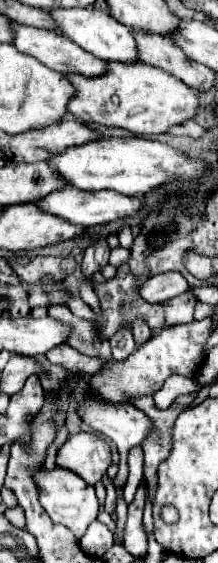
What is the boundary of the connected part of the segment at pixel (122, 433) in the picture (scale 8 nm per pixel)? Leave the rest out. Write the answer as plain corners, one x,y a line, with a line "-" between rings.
85,398
85,400
79,404
77,412
79,412
79,416
83,418
83,422
85,422
87,426
91,426
93,430
103,432
105,436
109,436
109,438
115,442
115,446
119,448
121,462
119,462
119,472
117,472
117,476
115,476
115,488
117,488
117,494
119,494
119,502
117,502
117,516
119,516
119,518
117,518
117,526
123,528
125,522
127,522
127,502
123,500
119,488
121,488
121,486
125,484
125,480
127,480
127,462
125,462
125,458
127,458
129,448
143,444
145,438
155,432
155,424
151,422
151,418
147,418
147,416
145,416
141,410
137,410
135,406
109,406
109,402
97,402
97,400
93,400
93,398

